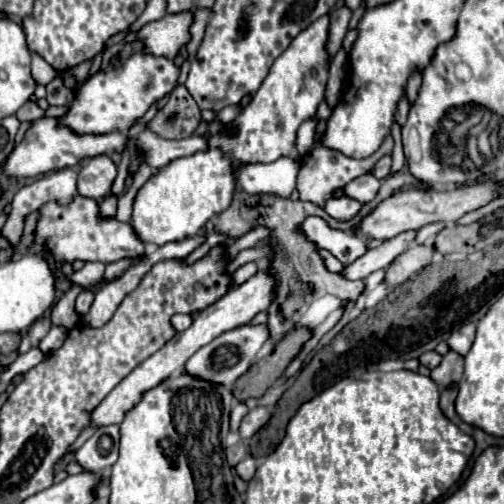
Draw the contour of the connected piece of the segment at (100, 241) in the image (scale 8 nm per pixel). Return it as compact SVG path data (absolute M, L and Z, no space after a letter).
M76 194L68 204L50 200L40 208L34 242L48 248L50 254L54 256L54 266L50 266L52 272L60 270L64 262L76 260L114 262L126 256L142 256L146 250L144 242L138 240L130 224L120 224L116 218L102 218L100 204L80 194Z

